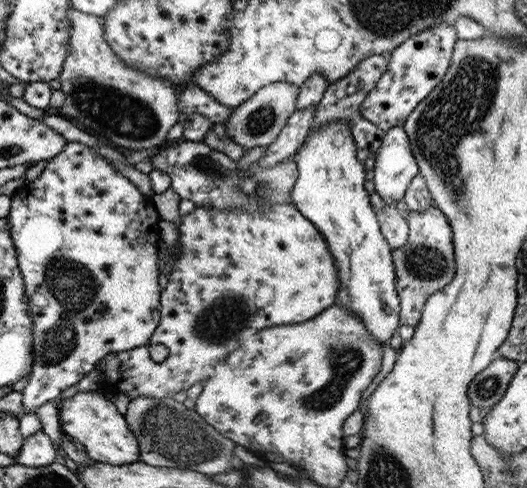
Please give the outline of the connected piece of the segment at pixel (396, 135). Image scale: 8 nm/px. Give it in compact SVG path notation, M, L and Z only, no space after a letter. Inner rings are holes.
M402 126L384 132L375 152L373 185L374 193L380 195L387 206L403 198L406 186L417 174L417 163Z

